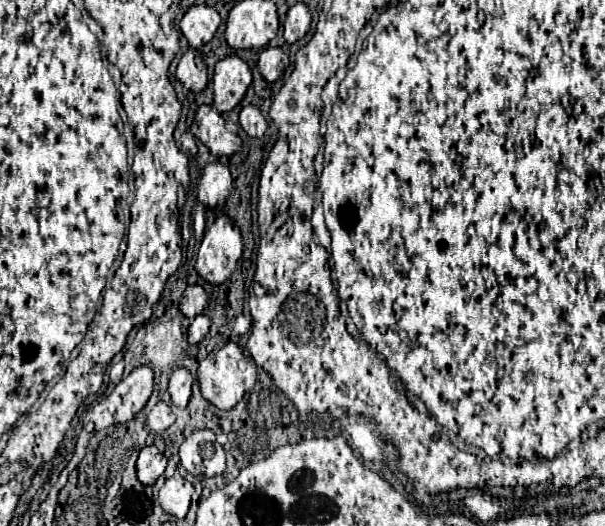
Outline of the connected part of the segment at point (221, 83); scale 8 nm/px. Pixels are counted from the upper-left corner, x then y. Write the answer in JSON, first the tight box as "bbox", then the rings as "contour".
{"bbox":[213,54,251,114],"contour":[[[231,54],[215,64],[213,74],[213,106],[227,114],[231,112],[245,96],[251,86],[251,68],[245,60]]]}

